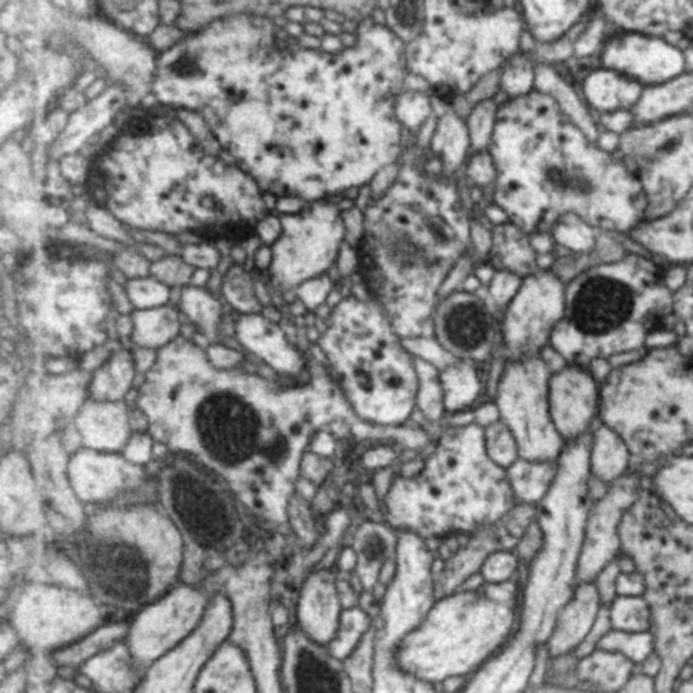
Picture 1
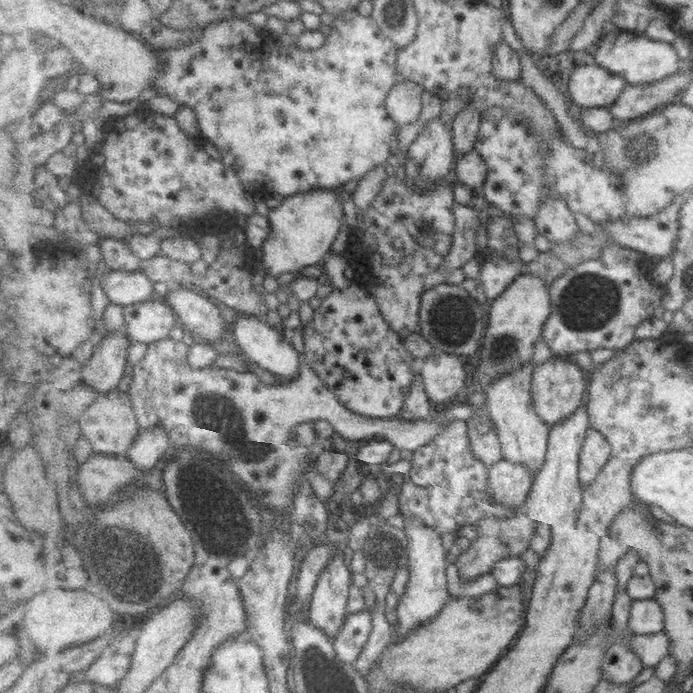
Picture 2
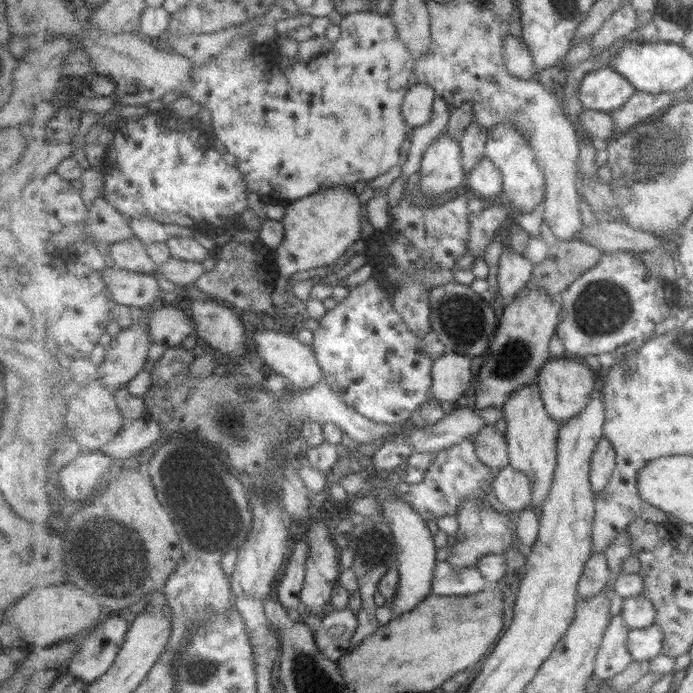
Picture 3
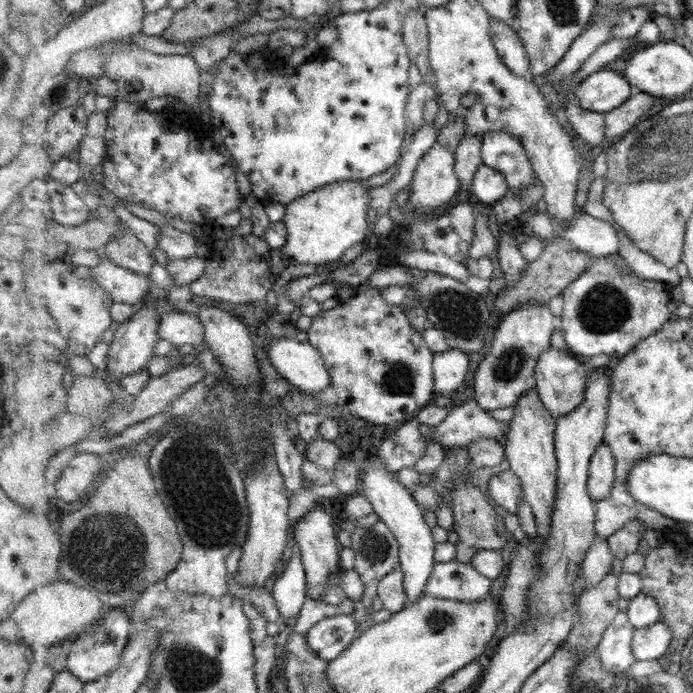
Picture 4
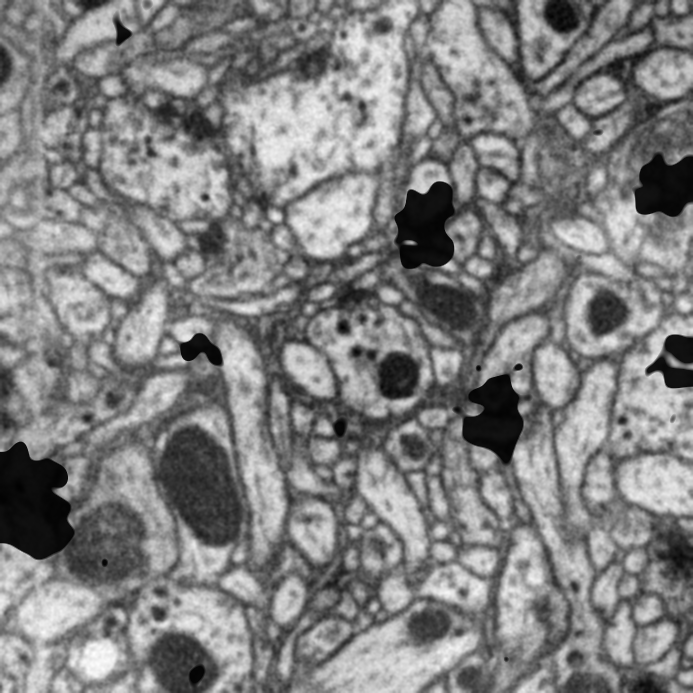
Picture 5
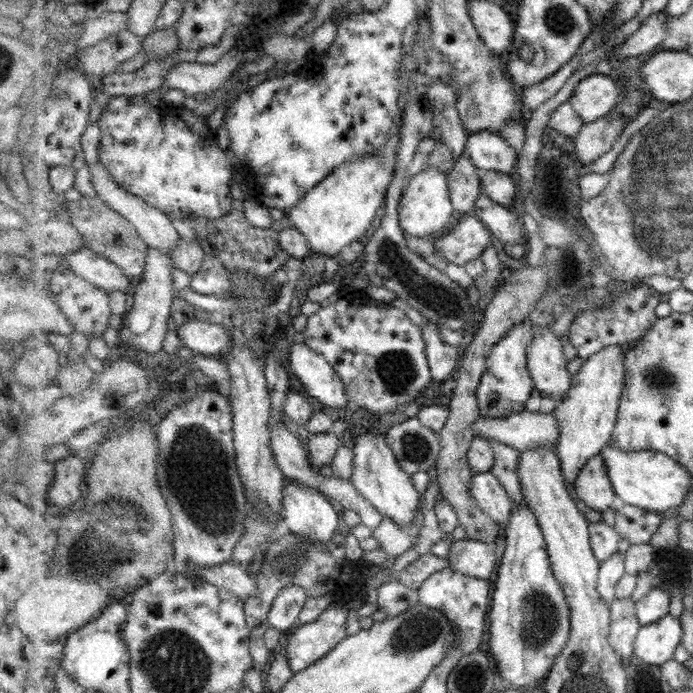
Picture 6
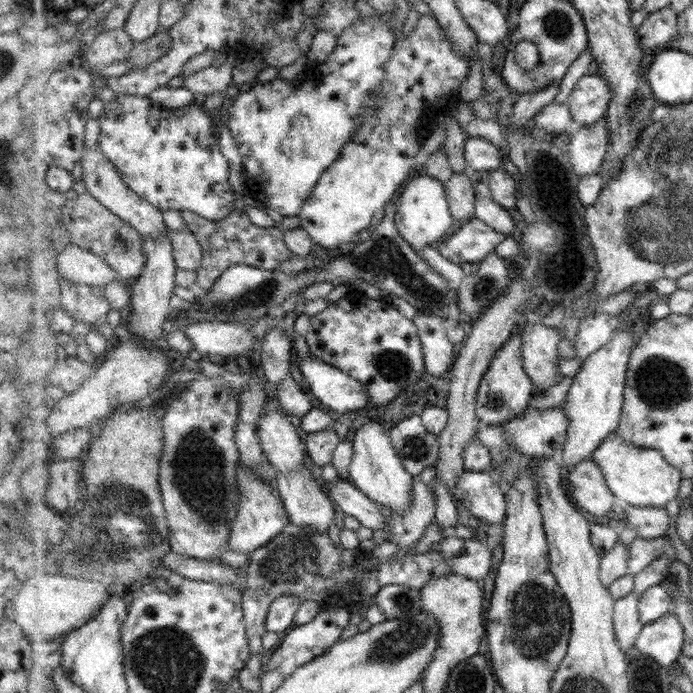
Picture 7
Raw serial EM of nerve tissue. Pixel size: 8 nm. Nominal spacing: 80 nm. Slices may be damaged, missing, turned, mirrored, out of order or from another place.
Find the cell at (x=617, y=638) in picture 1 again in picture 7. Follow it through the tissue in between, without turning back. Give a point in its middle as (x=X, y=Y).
(x=665, y=640)

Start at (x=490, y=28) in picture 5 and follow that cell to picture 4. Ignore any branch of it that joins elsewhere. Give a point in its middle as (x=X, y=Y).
(x=509, y=43)

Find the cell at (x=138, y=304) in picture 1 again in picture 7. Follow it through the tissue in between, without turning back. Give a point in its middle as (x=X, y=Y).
(x=80, y=265)

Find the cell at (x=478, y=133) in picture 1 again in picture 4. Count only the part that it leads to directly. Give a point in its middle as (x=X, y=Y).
(x=469, y=156)

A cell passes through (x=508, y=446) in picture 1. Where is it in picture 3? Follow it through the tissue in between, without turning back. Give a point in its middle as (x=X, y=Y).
(x=493, y=449)

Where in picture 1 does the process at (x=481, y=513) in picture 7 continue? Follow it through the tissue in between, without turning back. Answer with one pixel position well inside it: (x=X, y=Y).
(x=530, y=481)

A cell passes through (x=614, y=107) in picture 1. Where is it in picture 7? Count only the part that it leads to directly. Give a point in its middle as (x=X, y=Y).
(x=590, y=100)

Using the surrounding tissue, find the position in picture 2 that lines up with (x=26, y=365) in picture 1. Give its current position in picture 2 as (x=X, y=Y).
(x=14, y=361)

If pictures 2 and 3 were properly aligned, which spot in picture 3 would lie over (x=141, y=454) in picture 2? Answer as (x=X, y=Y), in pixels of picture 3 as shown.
(x=129, y=450)

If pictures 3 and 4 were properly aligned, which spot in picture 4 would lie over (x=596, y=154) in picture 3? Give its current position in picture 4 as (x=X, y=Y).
(x=596, y=154)

